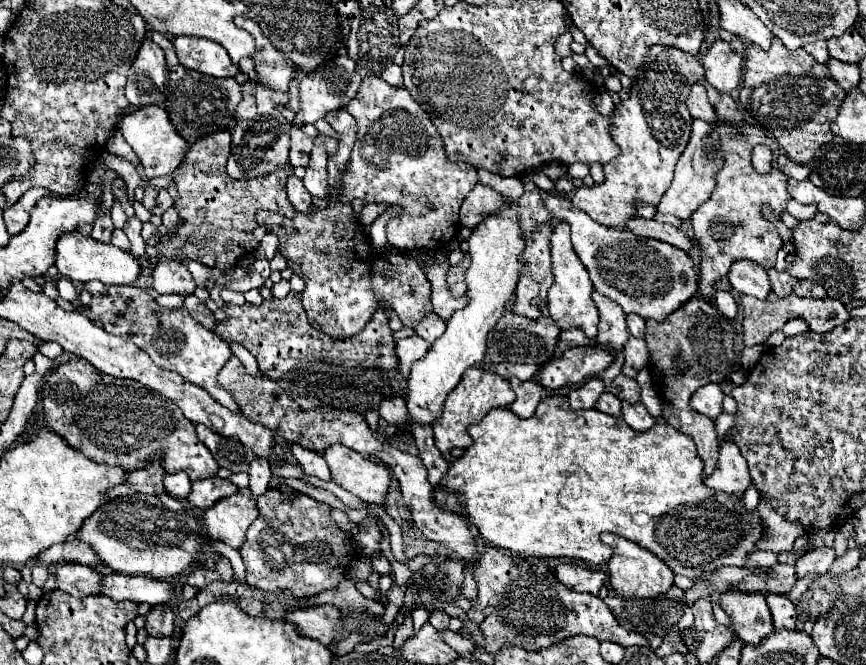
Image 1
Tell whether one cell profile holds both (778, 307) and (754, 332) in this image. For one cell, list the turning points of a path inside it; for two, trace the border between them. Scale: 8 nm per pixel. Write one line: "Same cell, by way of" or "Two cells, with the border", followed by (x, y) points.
Same cell, by way of (770, 318)

